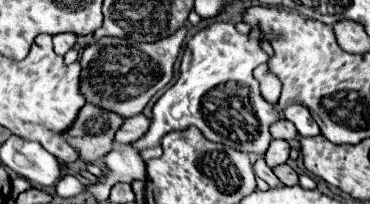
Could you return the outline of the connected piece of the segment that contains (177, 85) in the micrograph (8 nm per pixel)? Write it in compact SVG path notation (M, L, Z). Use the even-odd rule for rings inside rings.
M214 22L206 28L202 28L186 44L182 64L180 64L180 74L178 74L176 82L156 100L156 104L152 108L152 120L150 120L148 132L140 140L132 142L130 146L136 150L154 148L154 146L160 146L164 134L168 134L172 130L186 130L188 126L196 126L212 142L226 144L240 152L264 156L272 142L270 124L284 118L282 112L276 110L276 106L272 106L268 100L264 100L264 96L258 90L258 80L254 80L254 76L252 76L252 70L258 64L264 64L266 60L268 60L268 54L260 48L260 40L252 40L248 36L238 34L232 24Z

